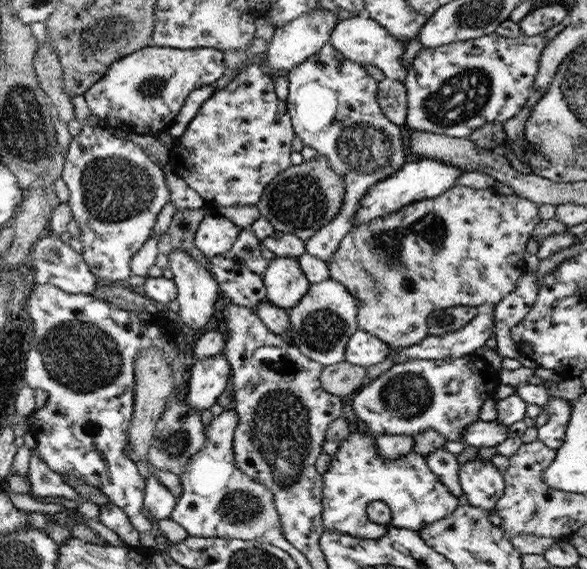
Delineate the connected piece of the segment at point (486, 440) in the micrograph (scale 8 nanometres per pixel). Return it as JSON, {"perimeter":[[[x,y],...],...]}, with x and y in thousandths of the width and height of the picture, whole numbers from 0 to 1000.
{"perimeter":[[[819,740],[801,747],[787,768],[794,784],[807,784],[814,789],[823,786],[847,786],[852,779],[867,772],[862,747],[848,740]]]}

